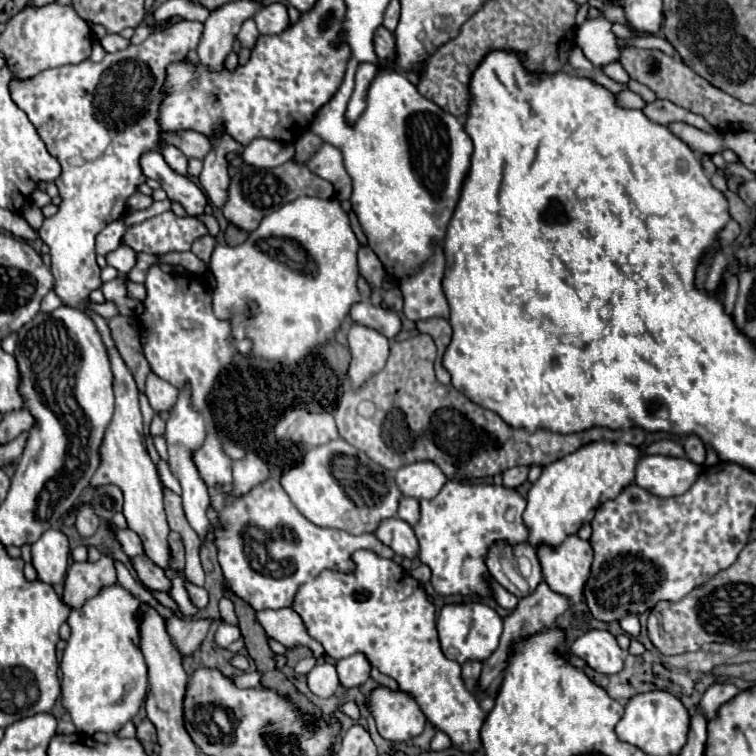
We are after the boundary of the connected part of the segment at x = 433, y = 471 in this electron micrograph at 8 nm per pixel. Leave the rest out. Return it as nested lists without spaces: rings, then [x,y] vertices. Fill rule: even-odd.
[[[430,461],[412,463],[396,471],[396,485],[400,493],[406,497],[414,497],[418,501],[432,499],[434,495],[438,495],[446,481],[448,479],[440,471],[440,467]]]

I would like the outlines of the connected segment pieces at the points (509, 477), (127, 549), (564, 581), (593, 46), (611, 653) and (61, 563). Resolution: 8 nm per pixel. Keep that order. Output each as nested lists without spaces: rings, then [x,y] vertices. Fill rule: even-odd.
[[[512,467],[502,473],[502,485],[508,489],[520,487],[528,477],[528,467]]]
[[[116,529],[116,535],[120,539],[120,545],[122,545],[122,551],[130,557],[138,557],[138,555],[144,555],[144,547],[142,547],[142,541],[138,539],[138,535],[130,529]]]
[[[570,535],[556,549],[538,547],[538,559],[544,581],[554,593],[566,595],[572,603],[584,601],[582,591],[592,565],[592,547],[588,541]]]
[[[604,17],[586,19],[578,29],[576,43],[582,47],[584,55],[596,65],[602,67],[606,63],[620,59],[620,47],[616,43],[616,35],[610,31],[610,21]]]
[[[586,631],[582,637],[572,641],[570,651],[576,657],[584,659],[590,669],[604,675],[620,673],[624,667],[626,653],[618,647],[614,635],[610,635],[608,631]]]
[[[48,529],[32,545],[32,563],[44,583],[62,583],[68,569],[68,537],[60,529]]]

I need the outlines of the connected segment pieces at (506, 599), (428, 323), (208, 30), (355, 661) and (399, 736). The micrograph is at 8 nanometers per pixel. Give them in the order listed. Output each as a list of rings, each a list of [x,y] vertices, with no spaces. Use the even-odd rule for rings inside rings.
[[[494,579],[490,581],[490,585],[492,585],[492,591],[494,591],[494,599],[498,601],[500,607],[504,607],[504,609],[514,609],[514,607],[518,605],[518,599],[516,599],[514,595],[510,595],[504,587],[500,587]]]
[[[426,319],[426,321],[418,321],[416,325],[422,333],[430,335],[436,341],[446,341],[452,335],[452,327],[446,319]]]
[[[232,1],[212,11],[212,15],[204,21],[204,35],[198,45],[198,57],[206,69],[224,69],[224,61],[232,51],[242,23],[250,19],[258,7],[260,5],[254,1]]]
[[[354,653],[354,655],[350,655],[346,659],[340,659],[336,663],[340,683],[348,689],[358,687],[364,681],[368,681],[370,679],[370,669],[372,669],[372,665],[366,659],[366,655],[362,655],[362,653]]]
[[[378,687],[368,703],[370,713],[376,719],[376,727],[384,739],[400,743],[422,733],[426,717],[418,703],[406,693]]]

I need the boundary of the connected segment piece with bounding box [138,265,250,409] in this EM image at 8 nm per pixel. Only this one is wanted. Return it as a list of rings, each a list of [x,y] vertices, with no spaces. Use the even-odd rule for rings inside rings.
[[[152,265],[146,273],[146,311],[140,315],[142,347],[152,371],[172,383],[182,387],[190,383],[192,387],[192,407],[204,409],[206,397],[220,373],[232,359],[246,355],[250,351],[248,339],[236,339],[230,333],[230,325],[212,315],[212,291],[200,279],[188,279],[172,273],[164,273],[158,265]]]

